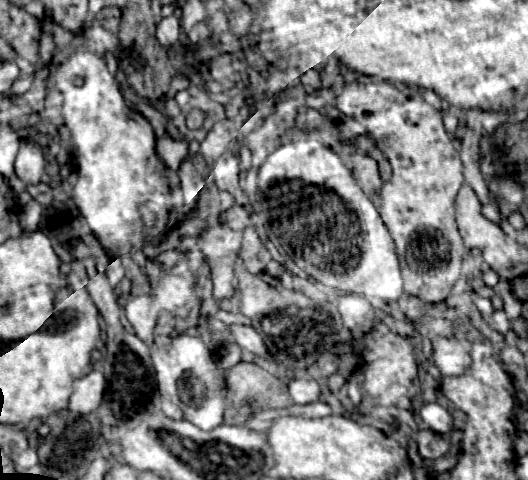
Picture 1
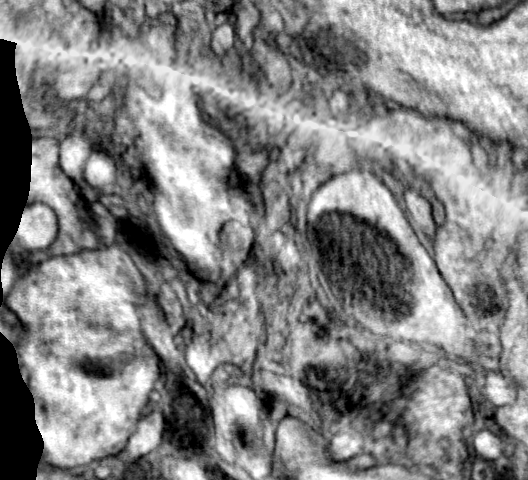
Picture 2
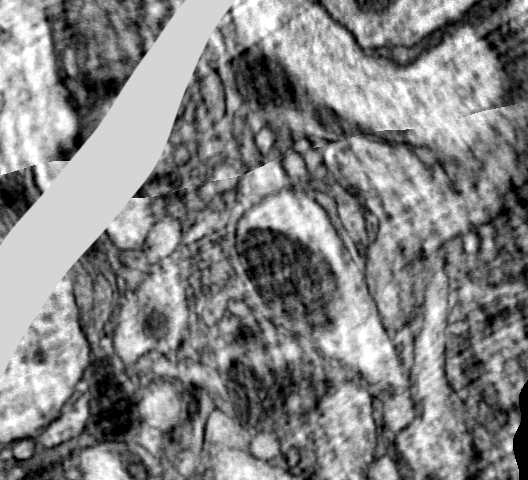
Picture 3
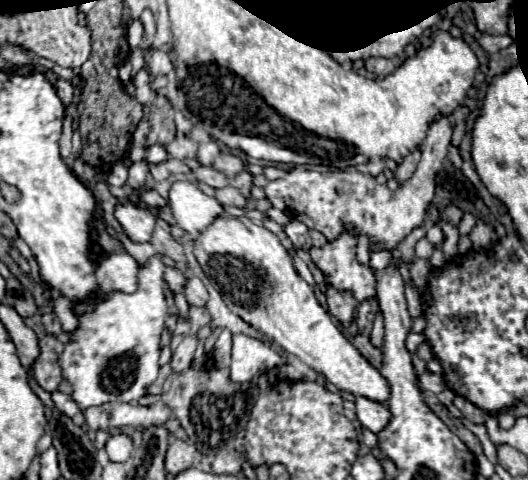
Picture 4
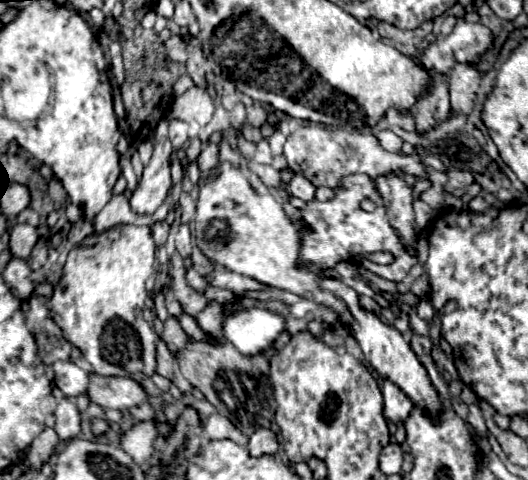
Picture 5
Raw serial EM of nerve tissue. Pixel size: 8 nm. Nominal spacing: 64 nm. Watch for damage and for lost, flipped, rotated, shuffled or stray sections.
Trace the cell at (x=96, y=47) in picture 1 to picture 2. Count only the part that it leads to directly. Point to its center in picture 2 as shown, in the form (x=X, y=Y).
(x=159, y=39)

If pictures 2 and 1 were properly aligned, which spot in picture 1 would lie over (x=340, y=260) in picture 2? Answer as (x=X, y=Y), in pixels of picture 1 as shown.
(x=289, y=220)

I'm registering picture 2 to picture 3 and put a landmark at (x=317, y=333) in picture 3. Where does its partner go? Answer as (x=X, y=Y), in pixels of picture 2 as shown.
(x=390, y=316)

